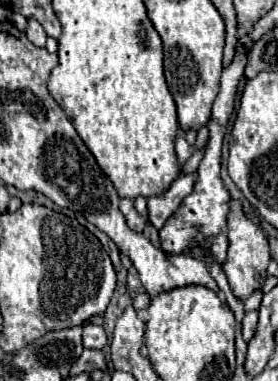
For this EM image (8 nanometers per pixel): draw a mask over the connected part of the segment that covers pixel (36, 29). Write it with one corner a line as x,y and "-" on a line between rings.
29,19
27,37
29,37
29,41
31,41
33,45
37,45
37,47
45,47
45,39
47,39
47,35
45,35
45,31
43,31
43,27
41,27
39,23
33,23
33,19

